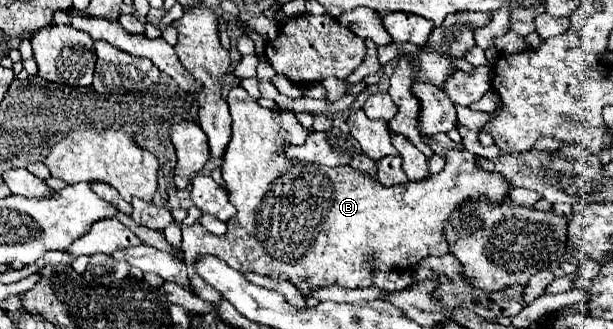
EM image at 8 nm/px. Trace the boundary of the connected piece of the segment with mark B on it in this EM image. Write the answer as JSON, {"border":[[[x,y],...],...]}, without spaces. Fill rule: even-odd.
{"border":[[[234,86],[228,94],[228,106],[230,106],[230,114],[232,114],[232,140],[226,148],[226,154],[224,154],[224,164],[222,164],[222,178],[226,182],[226,188],[228,188],[228,196],[230,196],[230,202],[232,206],[236,206],[236,216],[228,222],[228,232],[224,236],[216,236],[216,234],[208,234],[204,226],[200,224],[194,224],[194,226],[182,226],[182,250],[186,254],[186,264],[188,264],[188,276],[190,276],[190,284],[194,288],[194,292],[202,298],[202,300],[208,300],[212,304],[218,304],[222,300],[222,294],[218,290],[214,290],[212,286],[208,286],[194,270],[192,270],[192,262],[198,254],[214,254],[218,256],[220,260],[224,260],[228,266],[232,266],[234,270],[240,270],[240,272],[256,272],[256,274],[262,274],[262,276],[272,276],[272,278],[286,278],[290,280],[302,296],[308,296],[310,290],[314,288],[320,288],[320,286],[330,286],[330,284],[336,284],[336,286],[342,286],[342,288],[368,288],[372,286],[372,280],[370,280],[370,272],[374,268],[378,270],[410,270],[412,266],[416,266],[424,256],[444,256],[448,252],[448,244],[446,240],[442,240],[442,224],[446,224],[446,220],[450,218],[450,214],[454,212],[454,208],[458,208],[458,204],[464,204],[466,200],[476,200],[478,196],[486,196],[486,200],[490,200],[490,204],[504,204],[508,194],[510,194],[510,184],[506,184],[506,180],[502,180],[502,176],[498,176],[498,172],[486,172],[482,168],[478,168],[478,160],[480,156],[478,154],[472,154],[468,152],[466,148],[462,150],[450,150],[448,152],[448,158],[446,158],[446,166],[442,172],[434,174],[430,180],[418,180],[418,182],[406,182],[406,184],[398,184],[394,188],[384,188],[382,184],[378,184],[376,178],[372,178],[370,174],[366,172],[360,172],[352,166],[338,166],[336,170],[336,176],[306,176],[300,162],[298,160],[290,160],[282,154],[280,150],[280,144],[282,142],[294,142],[294,144],[302,144],[306,140],[306,136],[310,134],[308,128],[304,128],[296,114],[294,112],[280,112],[280,110],[266,110],[262,108],[256,100],[252,100],[248,96],[248,92],[240,86]]]}

